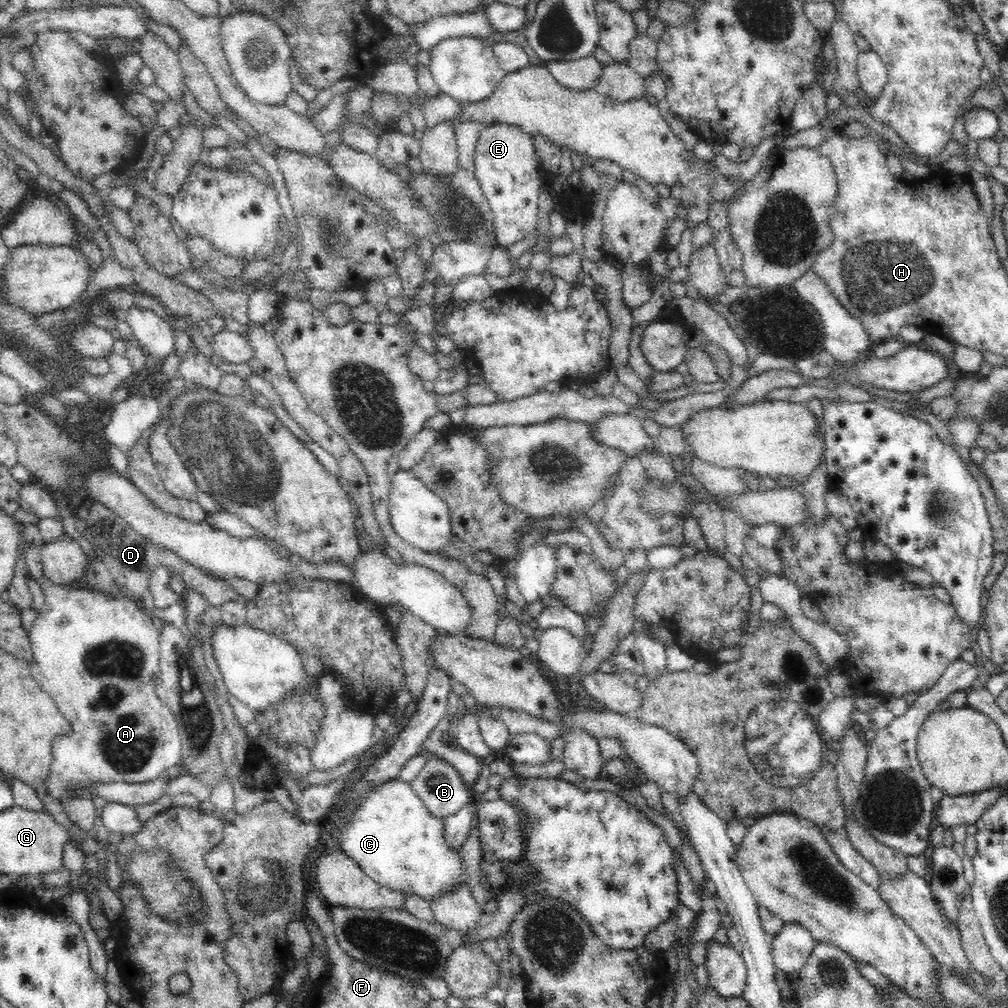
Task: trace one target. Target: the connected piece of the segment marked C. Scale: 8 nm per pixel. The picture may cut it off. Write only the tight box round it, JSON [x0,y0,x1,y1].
[337,778,464,901]

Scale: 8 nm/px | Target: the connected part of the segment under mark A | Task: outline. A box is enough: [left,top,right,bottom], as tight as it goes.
[23,544,182,799]

